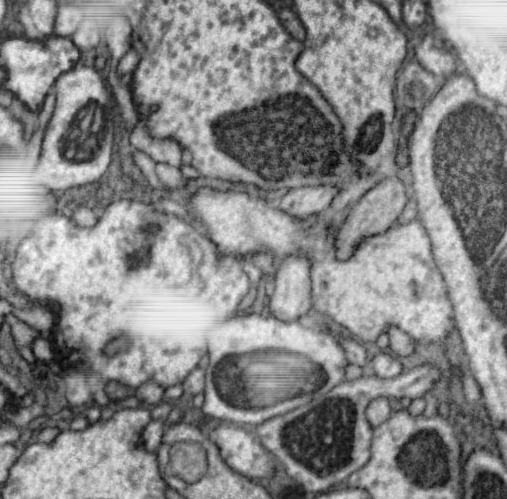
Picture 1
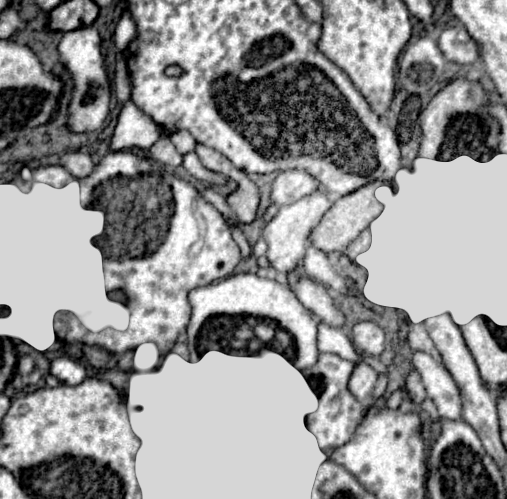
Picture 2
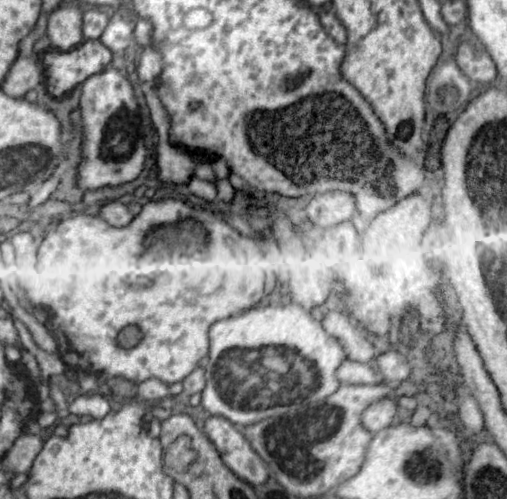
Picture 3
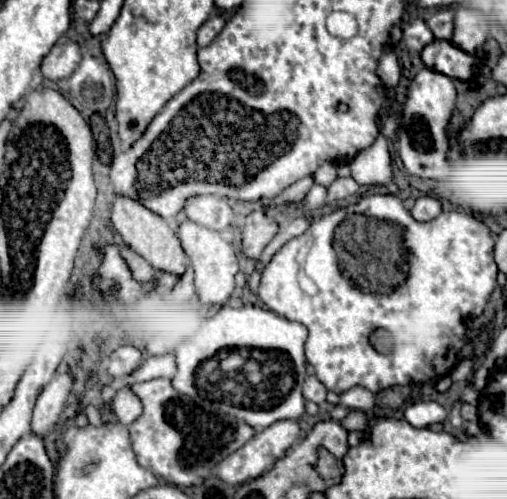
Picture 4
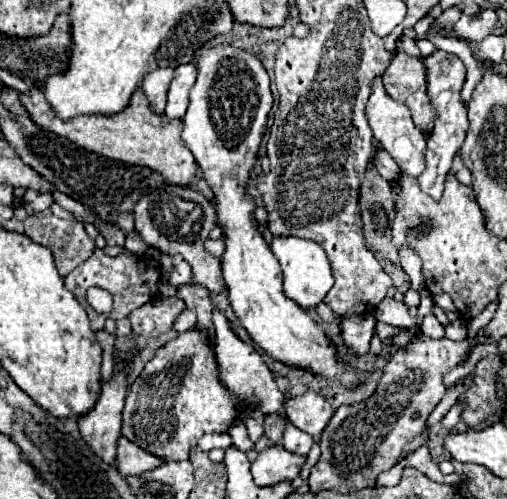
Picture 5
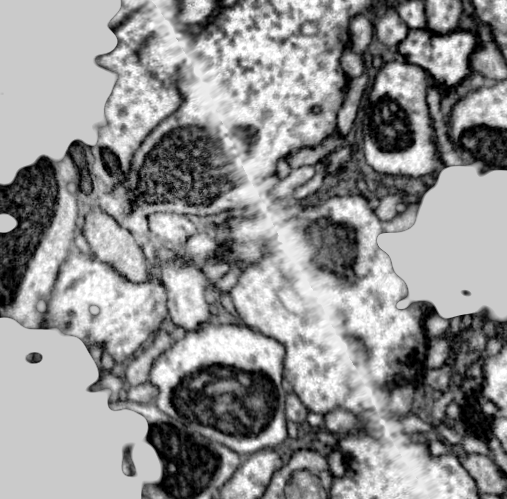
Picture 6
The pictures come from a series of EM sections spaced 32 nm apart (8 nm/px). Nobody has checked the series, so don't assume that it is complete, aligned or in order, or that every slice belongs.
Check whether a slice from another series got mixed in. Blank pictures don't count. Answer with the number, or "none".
5

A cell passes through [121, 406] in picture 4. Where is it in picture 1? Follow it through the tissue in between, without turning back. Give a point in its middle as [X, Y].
[376, 412]

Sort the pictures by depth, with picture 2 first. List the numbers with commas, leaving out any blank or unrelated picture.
2, 4, 3, 6, 1

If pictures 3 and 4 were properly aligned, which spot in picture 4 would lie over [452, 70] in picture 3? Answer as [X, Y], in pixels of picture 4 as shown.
[87, 67]

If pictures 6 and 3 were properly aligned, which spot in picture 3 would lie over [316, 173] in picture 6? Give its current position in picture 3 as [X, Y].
[193, 174]

